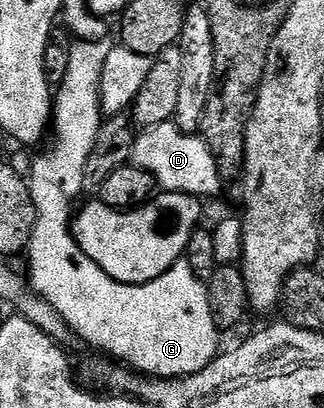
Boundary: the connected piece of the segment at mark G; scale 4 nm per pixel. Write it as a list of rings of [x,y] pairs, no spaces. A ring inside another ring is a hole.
[[[111,37],[97,42],[75,43],[76,47],[68,54],[68,63],[64,66],[64,79],[54,90],[52,104],[52,121],[50,123],[50,142],[52,147],[44,155],[33,157],[32,173],[27,179],[28,190],[32,193],[32,203],[36,209],[36,223],[32,238],[28,242],[27,277],[31,289],[44,298],[58,316],[74,331],[81,343],[93,346],[96,350],[105,350],[109,359],[123,364],[145,376],[183,376],[202,372],[210,360],[214,360],[221,349],[221,335],[214,324],[214,316],[210,316],[210,300],[207,285],[188,266],[179,260],[164,274],[153,282],[140,285],[128,285],[115,282],[102,268],[84,255],[79,244],[73,238],[70,223],[74,210],[68,207],[72,194],[64,190],[64,170],[81,172],[86,167],[95,138],[99,134],[102,123],[100,108],[100,76],[106,58],[110,55],[114,42]]]

